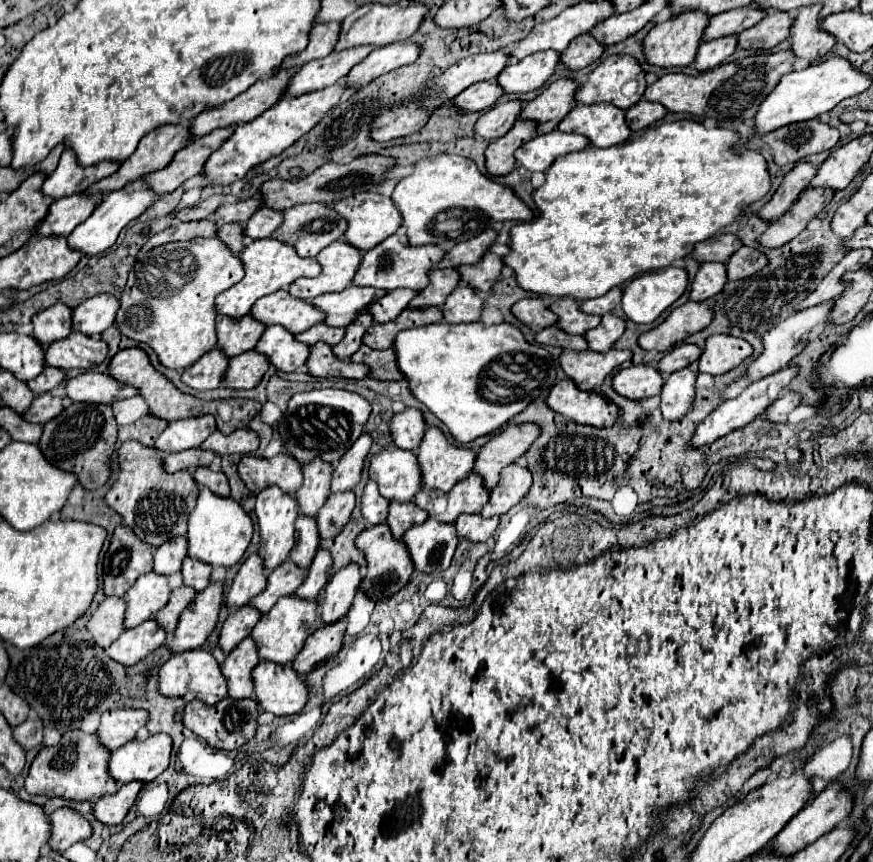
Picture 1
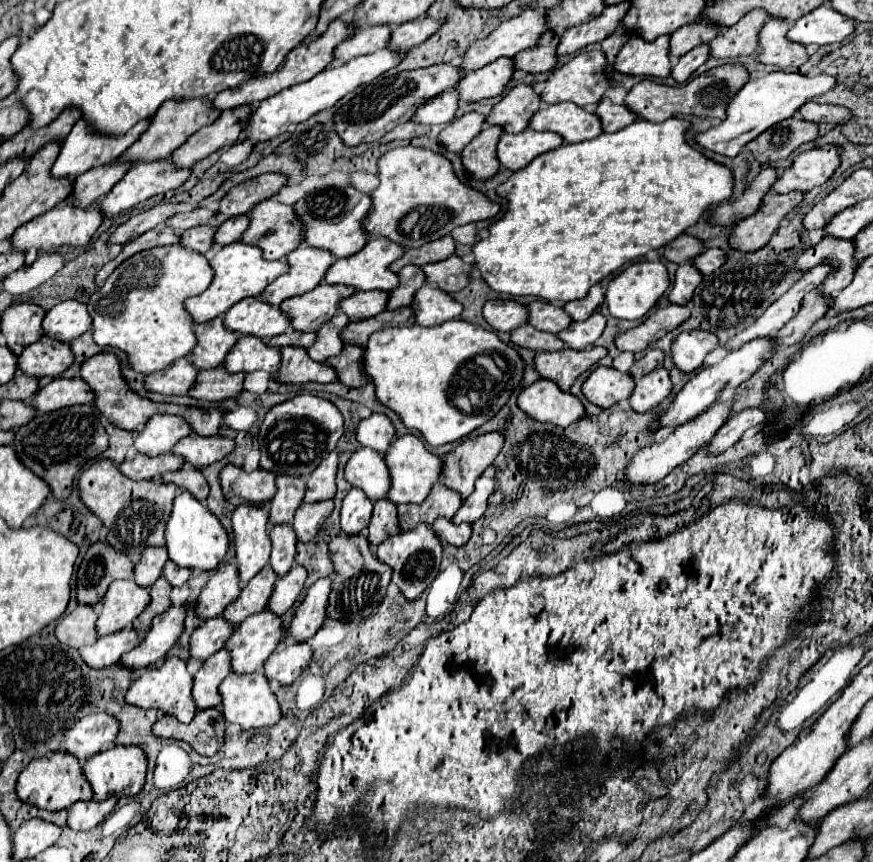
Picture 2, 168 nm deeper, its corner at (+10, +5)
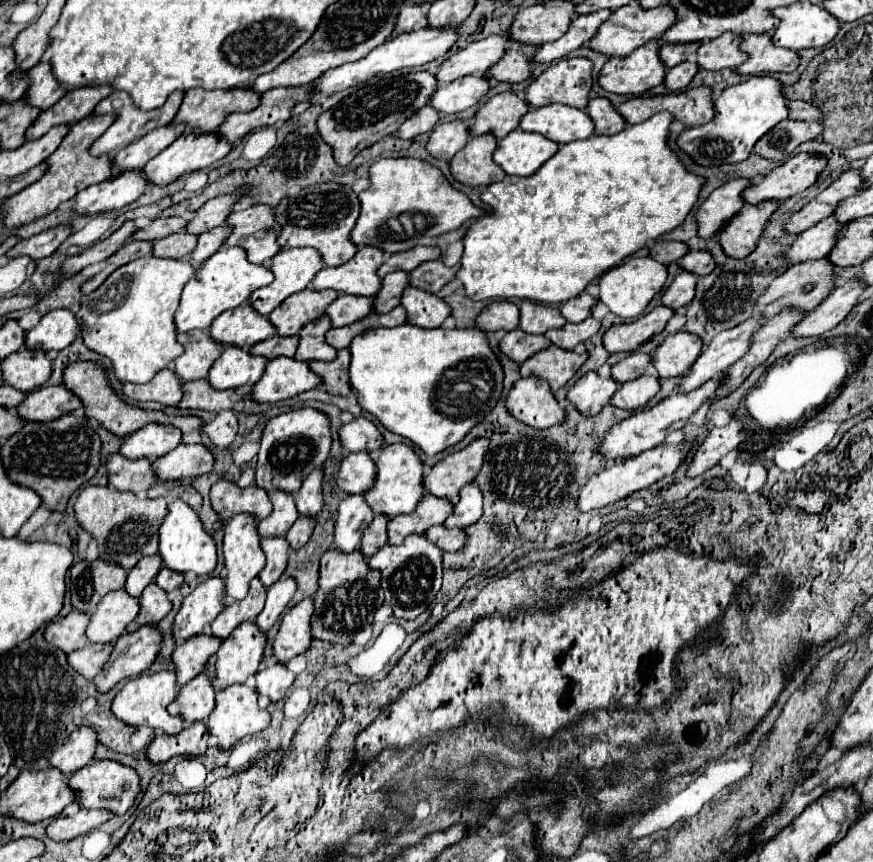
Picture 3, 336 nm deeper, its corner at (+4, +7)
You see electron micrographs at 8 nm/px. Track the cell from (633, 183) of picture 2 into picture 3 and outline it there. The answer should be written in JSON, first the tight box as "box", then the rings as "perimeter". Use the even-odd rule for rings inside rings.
{"box":[456,112,704,304],"perimeter":[[[658,112],[652,118],[648,118],[646,122],[626,126],[622,132],[618,132],[614,136],[590,136],[590,138],[584,138],[584,140],[564,144],[564,146],[560,146],[560,150],[548,162],[544,162],[538,168],[538,172],[534,176],[528,176],[528,178],[504,176],[504,180],[486,186],[480,194],[480,200],[486,204],[486,208],[490,208],[490,212],[486,216],[478,218],[476,222],[472,222],[472,226],[466,230],[464,238],[462,238],[464,254],[462,254],[460,270],[456,272],[456,278],[464,284],[466,296],[472,298],[472,300],[522,298],[522,300],[530,300],[530,302],[538,302],[538,304],[562,304],[562,302],[578,296],[594,278],[598,278],[606,270],[618,266],[618,262],[622,262],[626,256],[640,250],[648,240],[656,240],[658,236],[662,236],[662,234],[674,230],[676,226],[680,226],[684,222],[686,214],[692,210],[692,206],[698,198],[698,192],[702,190],[704,178],[686,172],[686,168],[680,164],[680,160],[668,148],[666,136],[668,136],[670,122],[672,122],[672,116],[668,112]]]}

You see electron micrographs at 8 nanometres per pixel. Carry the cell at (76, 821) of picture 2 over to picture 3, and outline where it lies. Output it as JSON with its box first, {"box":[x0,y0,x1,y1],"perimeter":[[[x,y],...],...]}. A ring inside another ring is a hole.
{"box":[46,808,110,842],"perimeter":[[[82,808],[74,816],[62,816],[62,814],[56,816],[46,826],[46,834],[54,842],[70,842],[70,840],[90,832],[92,828],[98,828],[108,818],[110,818],[108,810],[86,810],[86,808]]]}

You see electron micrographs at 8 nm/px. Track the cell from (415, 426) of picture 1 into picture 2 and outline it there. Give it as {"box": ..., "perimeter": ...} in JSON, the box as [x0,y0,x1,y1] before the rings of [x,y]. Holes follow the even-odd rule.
{"box":[356,414,396,454],"perimeter":[[[372,414],[370,418],[358,424],[356,436],[362,446],[374,448],[376,452],[384,454],[390,448],[392,440],[396,438],[396,428],[386,414]]]}

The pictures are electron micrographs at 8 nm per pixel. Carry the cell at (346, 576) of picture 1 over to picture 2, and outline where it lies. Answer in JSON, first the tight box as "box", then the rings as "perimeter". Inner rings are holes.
{"box":[288,576,332,640],"perimeter":[[[332,576],[320,578],[306,594],[302,604],[298,606],[294,620],[290,622],[288,634],[294,636],[294,640],[308,640],[312,638],[318,628],[326,620],[326,606],[328,606],[328,592],[332,590]]]}

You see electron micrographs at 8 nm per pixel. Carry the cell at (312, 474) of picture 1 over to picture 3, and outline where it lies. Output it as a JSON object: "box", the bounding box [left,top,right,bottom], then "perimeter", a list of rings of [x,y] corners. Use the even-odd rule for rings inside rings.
{"box":[258,492,298,538],"perimeter":[[[272,492],[270,494],[270,502],[272,502],[272,514],[264,520],[258,522],[258,534],[262,538],[274,538],[274,536],[284,536],[290,526],[296,522],[298,518],[298,510],[294,506],[294,498],[288,492]]]}

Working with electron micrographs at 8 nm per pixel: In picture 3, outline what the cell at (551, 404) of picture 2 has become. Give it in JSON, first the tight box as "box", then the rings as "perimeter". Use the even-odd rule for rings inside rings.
{"box":[506,376,566,430],"perimeter":[[[534,376],[514,382],[506,398],[506,410],[526,426],[538,430],[562,424],[566,418],[566,412],[558,406],[548,382]]]}

